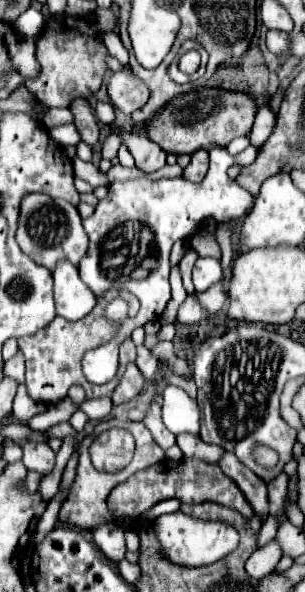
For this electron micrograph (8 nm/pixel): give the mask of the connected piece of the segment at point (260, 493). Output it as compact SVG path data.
M225 452L223 458L219 460L219 466L225 472L225 476L229 476L237 484L237 488L243 492L243 496L249 500L249 504L253 506L255 516L259 516L261 522L265 522L267 516L269 516L267 486L265 486L265 482L259 480L259 476L255 476L249 468L245 468L233 456L233 452Z

